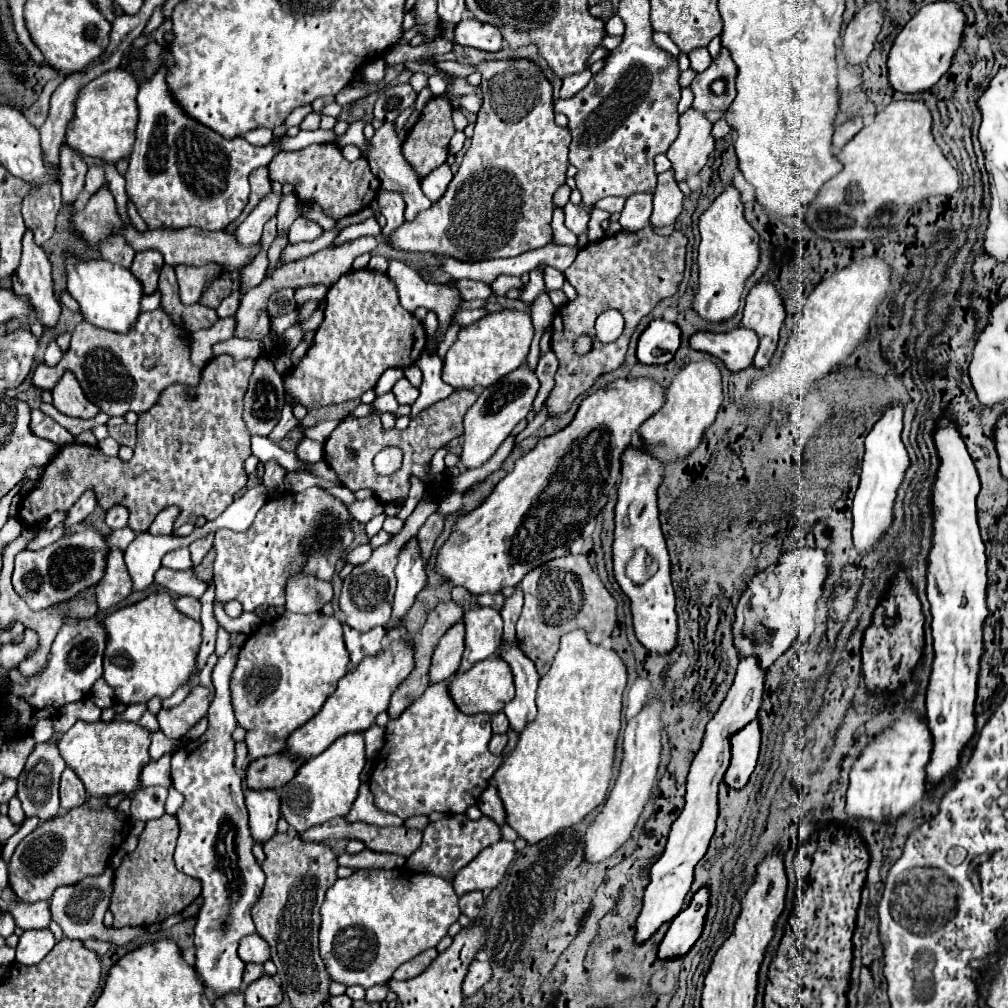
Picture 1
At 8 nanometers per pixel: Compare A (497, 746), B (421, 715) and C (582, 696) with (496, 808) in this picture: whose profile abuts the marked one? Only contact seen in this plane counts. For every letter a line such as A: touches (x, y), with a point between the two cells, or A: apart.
A: apart
B: touches (481, 793)
C: touches (500, 801)

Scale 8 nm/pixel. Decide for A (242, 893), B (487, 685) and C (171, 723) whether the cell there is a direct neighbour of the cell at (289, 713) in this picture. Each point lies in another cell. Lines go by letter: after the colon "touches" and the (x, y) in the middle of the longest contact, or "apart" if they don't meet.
A: touches (229, 690)
B: apart
C: apart

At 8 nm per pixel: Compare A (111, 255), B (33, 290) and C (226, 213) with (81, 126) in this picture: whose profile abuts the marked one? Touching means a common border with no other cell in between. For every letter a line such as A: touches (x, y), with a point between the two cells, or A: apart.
A: apart
B: apart
C: touches (137, 117)

